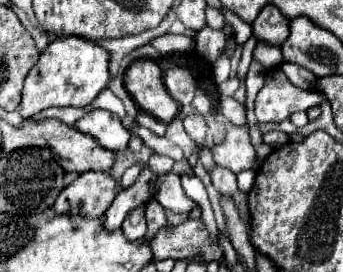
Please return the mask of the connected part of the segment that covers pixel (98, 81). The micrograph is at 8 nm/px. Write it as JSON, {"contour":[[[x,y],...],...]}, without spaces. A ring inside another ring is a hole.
{"contour":[[[58,37],[54,39],[40,55],[38,63],[28,71],[22,101],[20,101],[20,115],[22,119],[30,119],[42,109],[48,107],[86,107],[92,99],[106,89],[110,83],[108,73],[108,51],[94,45],[88,39],[80,37]]]}

